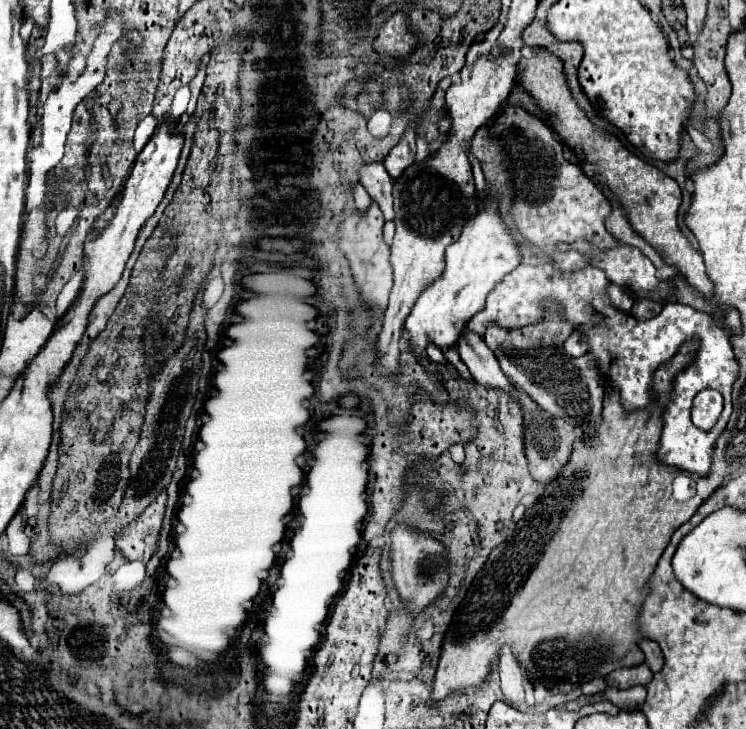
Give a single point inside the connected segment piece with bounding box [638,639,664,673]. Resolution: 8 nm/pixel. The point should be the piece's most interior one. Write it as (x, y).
(651, 651)

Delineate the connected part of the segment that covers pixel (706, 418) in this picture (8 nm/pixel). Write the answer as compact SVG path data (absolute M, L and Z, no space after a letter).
M714 389L700 391L692 405L692 423L702 431L710 431L718 421L722 407L724 407L724 399L718 391Z

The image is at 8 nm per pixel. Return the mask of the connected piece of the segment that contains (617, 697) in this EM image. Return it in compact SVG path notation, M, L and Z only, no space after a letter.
M634 686L626 690L608 687L603 694L620 709L639 710L646 699L647 691L644 686Z

